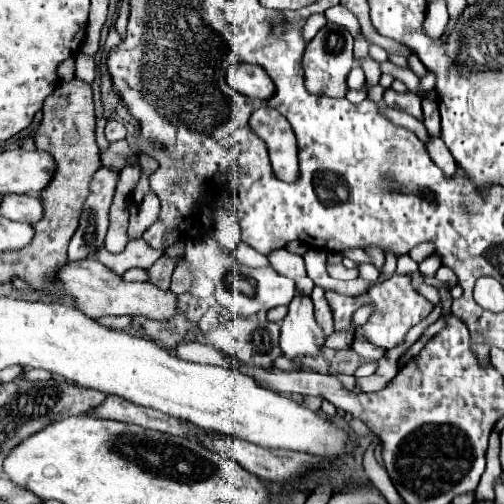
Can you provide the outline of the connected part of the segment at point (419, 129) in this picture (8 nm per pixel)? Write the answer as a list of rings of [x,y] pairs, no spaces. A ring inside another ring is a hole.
[[[382,101],[376,103],[376,107],[378,107],[378,111],[380,111],[388,121],[392,121],[394,125],[400,125],[400,127],[404,127],[404,129],[414,131],[424,143],[428,141],[428,131],[426,131],[426,127],[422,125],[422,121],[414,119],[412,115],[408,115],[408,113],[404,113],[404,111],[390,109],[390,107],[386,107],[386,103],[382,103]]]

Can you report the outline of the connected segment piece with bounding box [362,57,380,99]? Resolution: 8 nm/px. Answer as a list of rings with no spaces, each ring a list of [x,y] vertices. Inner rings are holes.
[[[370,57],[364,59],[364,73],[366,73],[366,99],[368,99],[368,91],[372,89],[372,85],[376,85],[380,81],[380,65],[376,61],[372,61]]]

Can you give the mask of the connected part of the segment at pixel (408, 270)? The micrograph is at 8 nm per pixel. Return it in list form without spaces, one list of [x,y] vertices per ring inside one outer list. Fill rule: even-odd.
[[[408,255],[398,259],[398,269],[396,269],[398,275],[412,275],[414,271],[418,271],[418,263],[414,263]]]

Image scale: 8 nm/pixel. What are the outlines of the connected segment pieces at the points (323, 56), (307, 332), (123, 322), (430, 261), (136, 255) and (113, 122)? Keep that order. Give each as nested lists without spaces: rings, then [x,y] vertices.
[[[328,23],[324,25],[316,37],[308,43],[304,53],[304,85],[312,95],[326,95],[326,97],[346,97],[348,85],[346,77],[354,67],[352,57],[352,35],[346,27]]]
[[[296,295],[288,305],[288,315],[280,325],[280,349],[290,361],[296,357],[316,355],[326,343],[326,335],[314,317],[310,297]]]
[[[100,317],[98,323],[102,323],[104,327],[110,327],[110,329],[128,329],[130,325],[130,319],[132,317]]]
[[[430,255],[430,257],[426,257],[426,259],[420,263],[420,273],[422,273],[424,277],[434,277],[434,273],[436,273],[438,267],[440,267],[438,257],[436,257],[436,255]]]
[[[142,237],[140,239],[130,239],[128,247],[118,253],[118,255],[112,255],[110,251],[106,251],[104,247],[96,253],[96,257],[100,259],[100,263],[104,263],[106,267],[110,267],[112,271],[116,271],[118,275],[122,275],[124,271],[132,269],[132,267],[152,267],[154,261],[158,261],[162,257],[160,251],[152,249]]]
[[[110,119],[106,123],[106,139],[108,141],[120,141],[122,137],[126,137],[126,127],[122,121],[118,119]]]

